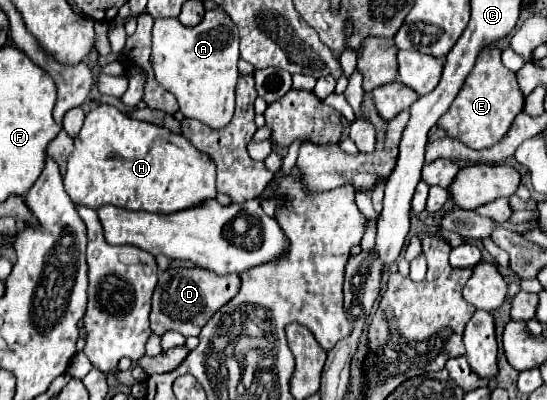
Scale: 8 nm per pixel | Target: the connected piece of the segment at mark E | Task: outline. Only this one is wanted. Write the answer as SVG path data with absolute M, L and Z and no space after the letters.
M491 44L479 52L473 70L465 78L465 84L455 96L449 110L439 118L437 128L445 130L449 138L459 140L473 150L491 148L503 140L515 116L523 112L523 104L525 104L525 96L519 90L515 72L503 66L501 48Z

